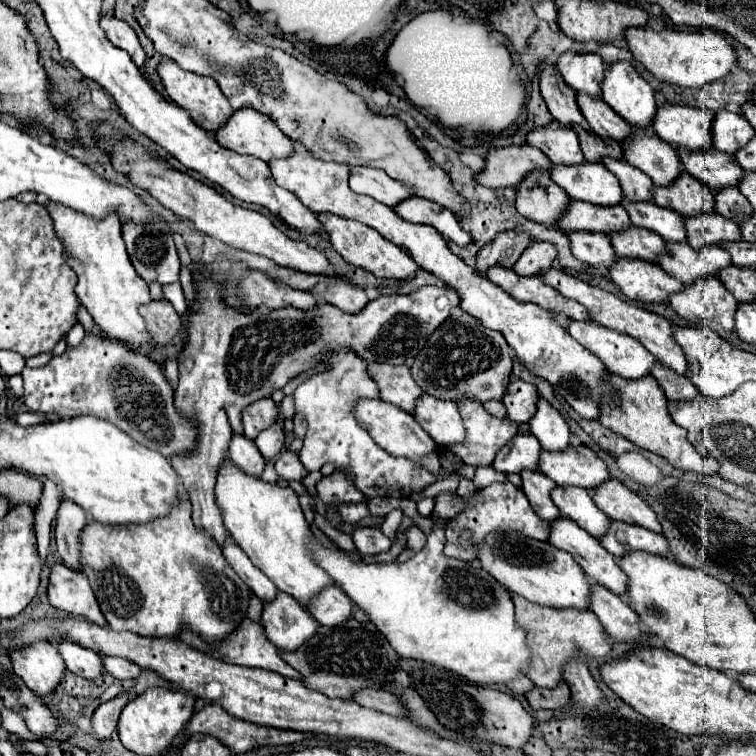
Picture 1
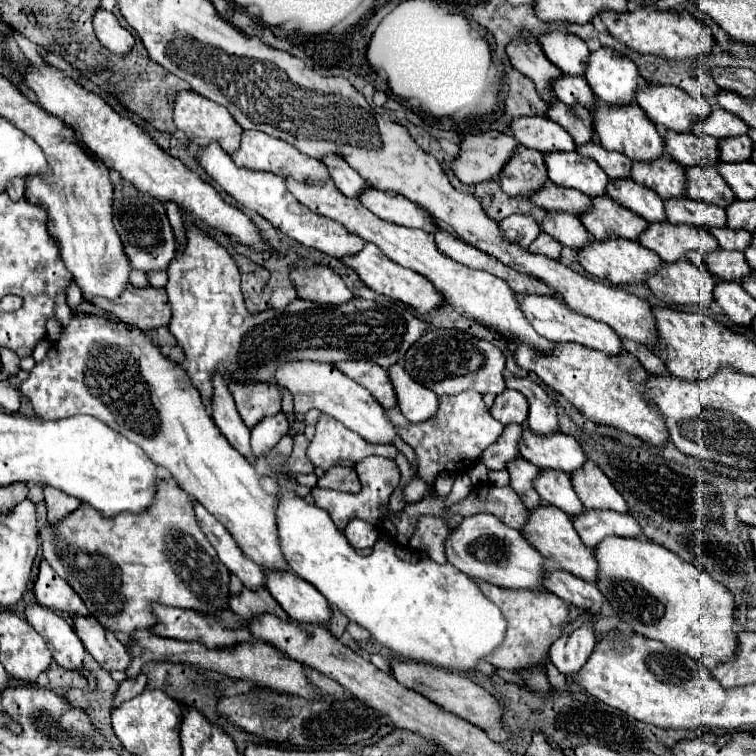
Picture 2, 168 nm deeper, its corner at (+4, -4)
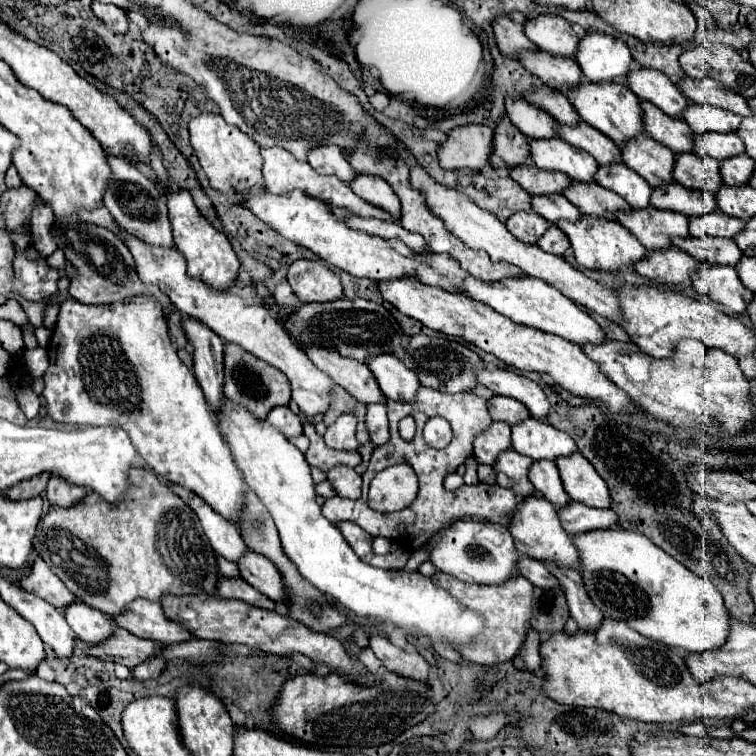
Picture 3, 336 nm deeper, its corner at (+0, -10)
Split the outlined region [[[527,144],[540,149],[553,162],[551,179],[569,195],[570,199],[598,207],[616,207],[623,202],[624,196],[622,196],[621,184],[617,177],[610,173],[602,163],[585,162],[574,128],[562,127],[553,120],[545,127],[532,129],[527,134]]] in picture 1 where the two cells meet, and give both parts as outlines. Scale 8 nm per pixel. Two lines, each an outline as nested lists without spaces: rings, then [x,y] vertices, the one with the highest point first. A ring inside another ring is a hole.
[[[553,120],[545,127],[532,129],[527,144],[540,149],[554,165],[582,165],[585,162],[577,132]]]
[[[584,162],[582,165],[569,167],[554,165],[550,176],[553,182],[557,183],[572,200],[583,201],[598,207],[616,207],[623,202],[621,184],[602,163]]]

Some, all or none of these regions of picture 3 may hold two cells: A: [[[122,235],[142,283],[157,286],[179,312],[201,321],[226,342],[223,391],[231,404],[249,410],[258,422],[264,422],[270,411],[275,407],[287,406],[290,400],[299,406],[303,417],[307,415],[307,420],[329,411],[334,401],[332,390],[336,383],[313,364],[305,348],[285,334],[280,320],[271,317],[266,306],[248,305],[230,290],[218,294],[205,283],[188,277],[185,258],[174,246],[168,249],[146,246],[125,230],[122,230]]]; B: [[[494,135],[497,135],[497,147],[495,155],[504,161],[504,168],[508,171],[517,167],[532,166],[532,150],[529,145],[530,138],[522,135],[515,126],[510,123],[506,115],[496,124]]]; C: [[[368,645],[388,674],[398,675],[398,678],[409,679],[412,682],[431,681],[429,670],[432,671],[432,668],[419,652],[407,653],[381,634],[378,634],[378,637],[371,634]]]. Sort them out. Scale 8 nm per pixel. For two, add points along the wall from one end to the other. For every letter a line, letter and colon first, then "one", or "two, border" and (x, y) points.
A: two, border (226, 342), (236, 343), (269, 365), (274, 366), (288, 381), (291, 391), (290, 399)
B: one
C: one

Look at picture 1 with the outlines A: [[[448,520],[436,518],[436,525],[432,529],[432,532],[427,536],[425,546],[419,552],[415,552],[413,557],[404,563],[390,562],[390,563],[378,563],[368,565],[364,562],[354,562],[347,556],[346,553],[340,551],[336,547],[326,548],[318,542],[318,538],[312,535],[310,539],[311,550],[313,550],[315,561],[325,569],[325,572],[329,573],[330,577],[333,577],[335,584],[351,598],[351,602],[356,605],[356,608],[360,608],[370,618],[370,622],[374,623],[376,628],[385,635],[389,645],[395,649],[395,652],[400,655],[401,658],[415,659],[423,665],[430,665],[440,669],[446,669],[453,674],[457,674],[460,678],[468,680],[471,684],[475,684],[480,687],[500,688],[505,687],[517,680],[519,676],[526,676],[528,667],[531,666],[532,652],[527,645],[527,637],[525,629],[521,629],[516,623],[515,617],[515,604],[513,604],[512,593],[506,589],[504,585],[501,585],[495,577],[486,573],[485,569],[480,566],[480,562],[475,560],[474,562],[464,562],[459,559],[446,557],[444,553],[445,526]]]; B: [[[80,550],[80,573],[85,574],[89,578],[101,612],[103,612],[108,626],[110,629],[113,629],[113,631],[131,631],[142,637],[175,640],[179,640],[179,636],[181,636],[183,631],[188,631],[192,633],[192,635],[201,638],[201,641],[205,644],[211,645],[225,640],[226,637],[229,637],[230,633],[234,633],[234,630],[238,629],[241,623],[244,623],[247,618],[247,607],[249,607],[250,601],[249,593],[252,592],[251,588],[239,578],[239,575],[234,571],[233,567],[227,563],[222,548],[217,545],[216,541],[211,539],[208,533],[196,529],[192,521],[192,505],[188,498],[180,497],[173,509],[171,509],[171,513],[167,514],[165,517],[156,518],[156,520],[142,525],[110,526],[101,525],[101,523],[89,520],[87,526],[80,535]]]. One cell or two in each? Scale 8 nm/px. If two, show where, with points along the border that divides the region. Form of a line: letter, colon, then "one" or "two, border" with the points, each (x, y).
A: one
B: one

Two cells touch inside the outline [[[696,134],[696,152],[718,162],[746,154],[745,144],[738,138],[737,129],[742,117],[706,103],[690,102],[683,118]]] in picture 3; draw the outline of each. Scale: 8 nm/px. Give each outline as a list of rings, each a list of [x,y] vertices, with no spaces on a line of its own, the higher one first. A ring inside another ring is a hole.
[[[690,102],[683,118],[694,134],[736,133],[742,117],[706,103]]]
[[[737,133],[696,134],[696,152],[710,156],[718,162],[746,154],[745,144]]]

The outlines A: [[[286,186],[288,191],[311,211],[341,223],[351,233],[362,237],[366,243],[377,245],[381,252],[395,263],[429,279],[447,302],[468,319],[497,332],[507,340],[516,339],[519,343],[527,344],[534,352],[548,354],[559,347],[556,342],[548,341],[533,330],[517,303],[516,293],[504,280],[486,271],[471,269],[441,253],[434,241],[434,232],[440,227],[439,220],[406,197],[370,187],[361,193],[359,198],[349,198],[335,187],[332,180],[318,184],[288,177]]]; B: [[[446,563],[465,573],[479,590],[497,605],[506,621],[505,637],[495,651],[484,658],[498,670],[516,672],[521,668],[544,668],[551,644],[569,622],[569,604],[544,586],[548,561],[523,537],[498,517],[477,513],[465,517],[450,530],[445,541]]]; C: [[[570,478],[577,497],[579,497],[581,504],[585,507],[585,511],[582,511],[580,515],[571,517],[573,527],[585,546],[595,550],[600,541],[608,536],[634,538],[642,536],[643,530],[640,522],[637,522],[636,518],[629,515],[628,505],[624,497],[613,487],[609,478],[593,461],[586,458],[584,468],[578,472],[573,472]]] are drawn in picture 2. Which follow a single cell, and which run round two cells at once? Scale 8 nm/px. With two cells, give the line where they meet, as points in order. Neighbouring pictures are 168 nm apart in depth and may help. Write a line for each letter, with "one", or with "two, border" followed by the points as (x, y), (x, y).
A: two, border (359, 198), (367, 208), (380, 218), (404, 226), (418, 227), (433, 233)
B: two, border (474, 580), (482, 580), (504, 588), (528, 588), (530, 590), (546, 591)
C: two, border (585, 509), (607, 508), (619, 512), (628, 512)

